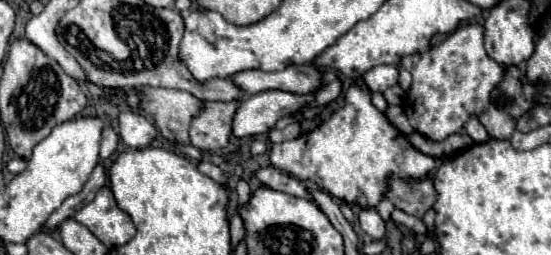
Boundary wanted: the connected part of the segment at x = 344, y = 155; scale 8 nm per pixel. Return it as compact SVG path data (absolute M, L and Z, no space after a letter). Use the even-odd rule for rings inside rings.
M353 83L347 87L345 91L345 105L331 115L331 119L327 123L321 123L315 131L301 135L293 141L285 141L277 147L273 147L269 153L271 165L295 175L299 179L307 179L319 185L319 189L331 193L333 197L345 201L345 203L357 203L363 209L375 207L385 193L385 179L389 175L397 175L397 177L413 177L413 179L421 179L427 173L433 171L435 167L435 159L429 155L423 155L421 151L417 151L409 139L399 133L389 121L387 117L375 109L375 105L371 103L371 91L369 87L365 87L365 83Z

